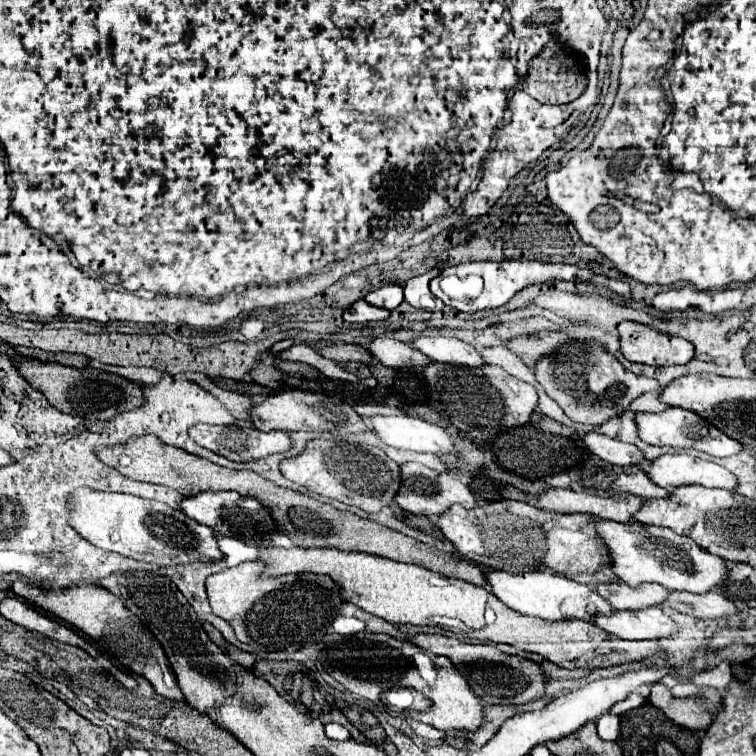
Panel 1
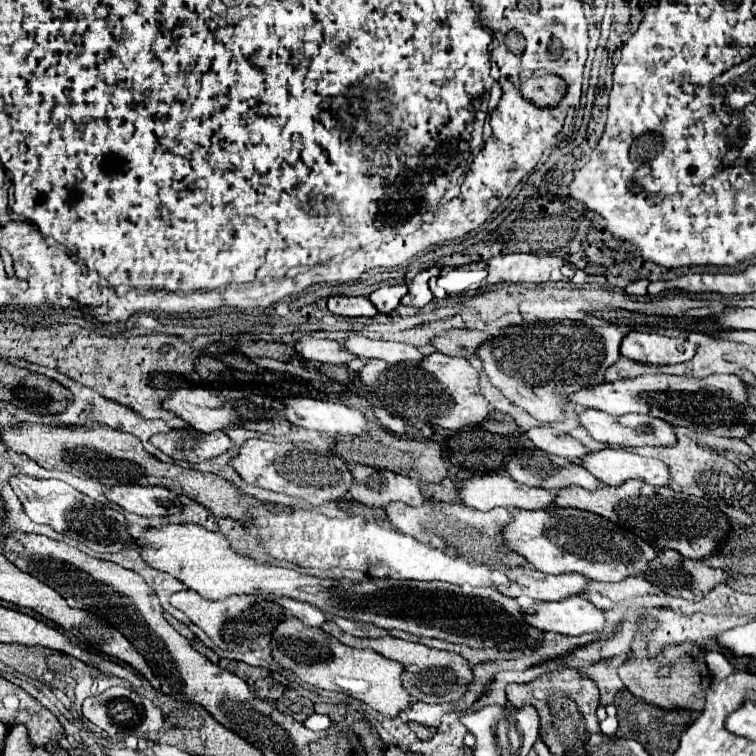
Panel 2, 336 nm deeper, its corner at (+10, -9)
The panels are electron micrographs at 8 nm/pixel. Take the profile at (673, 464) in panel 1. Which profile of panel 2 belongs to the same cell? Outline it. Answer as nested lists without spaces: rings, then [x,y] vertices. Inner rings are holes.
[[[606,448],[582,460],[584,468],[608,486],[620,486],[628,480],[644,480],[652,486],[670,484],[670,466],[662,460],[638,456],[626,450]]]

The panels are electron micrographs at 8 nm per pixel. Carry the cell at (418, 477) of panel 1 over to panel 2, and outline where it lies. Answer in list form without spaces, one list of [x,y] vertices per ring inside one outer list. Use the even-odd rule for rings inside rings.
[[[350,466],[354,474],[352,498],[374,508],[386,508],[390,502],[404,502],[408,506],[422,506],[424,494],[420,484],[408,476],[390,470],[376,470],[372,466]]]

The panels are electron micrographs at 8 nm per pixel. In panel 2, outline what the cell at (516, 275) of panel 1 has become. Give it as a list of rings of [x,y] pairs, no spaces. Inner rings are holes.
[[[506,254],[506,256],[494,256],[486,260],[488,268],[488,278],[486,286],[490,284],[502,284],[502,282],[532,282],[532,284],[542,284],[542,282],[554,282],[571,280],[576,268],[568,264],[558,256],[536,256],[536,254]]]

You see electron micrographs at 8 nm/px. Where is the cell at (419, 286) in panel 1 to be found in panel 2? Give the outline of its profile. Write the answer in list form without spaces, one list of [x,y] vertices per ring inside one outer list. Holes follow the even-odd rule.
[[[430,268],[430,270],[424,270],[424,272],[420,272],[414,280],[412,280],[412,284],[408,286],[408,294],[402,298],[402,304],[406,304],[406,306],[414,306],[414,308],[424,308],[430,300],[432,300],[432,292],[430,292],[430,288],[428,288],[428,280],[432,278],[432,276],[438,276],[440,274],[440,268]]]

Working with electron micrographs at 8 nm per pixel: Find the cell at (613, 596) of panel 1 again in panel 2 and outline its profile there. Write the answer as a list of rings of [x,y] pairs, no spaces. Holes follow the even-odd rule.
[[[512,568],[506,574],[508,578],[512,578],[512,586],[500,586],[498,590],[512,598],[526,594],[534,600],[558,602],[558,600],[582,594],[588,584],[588,580],[580,574],[550,576],[534,568]]]

